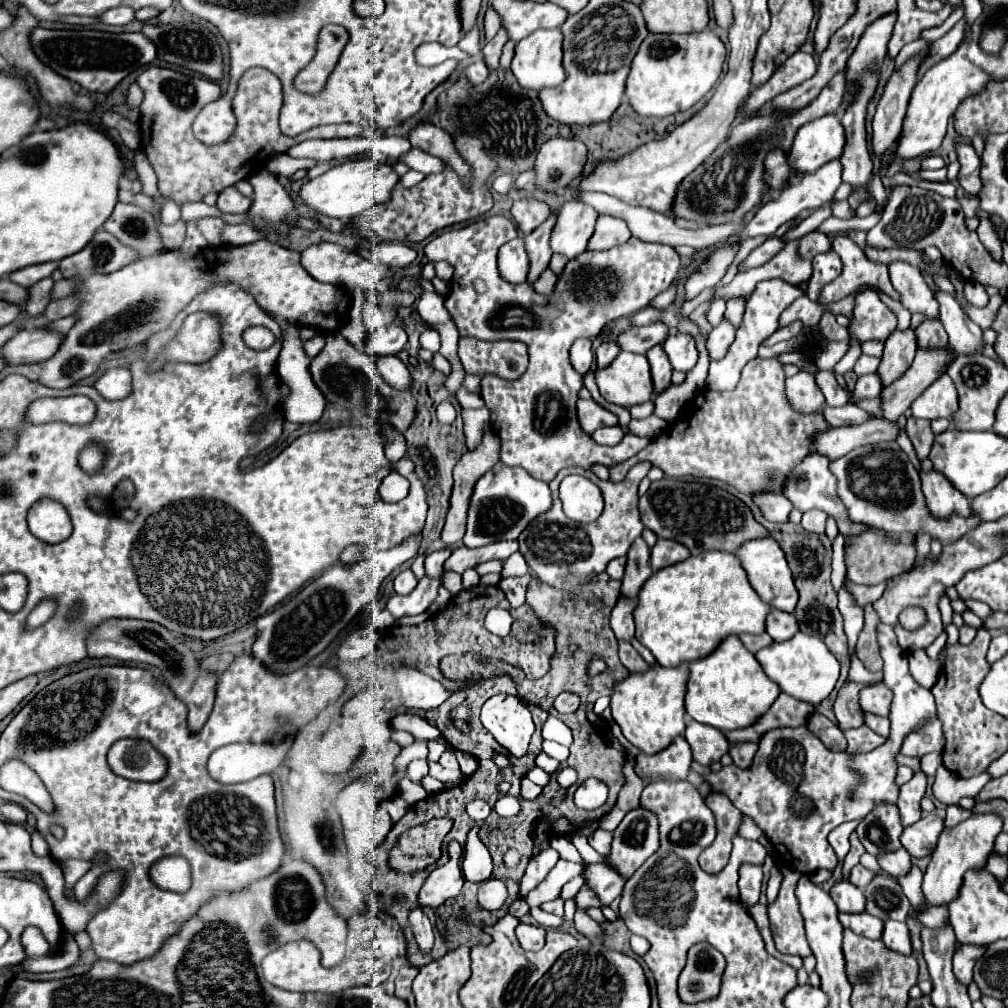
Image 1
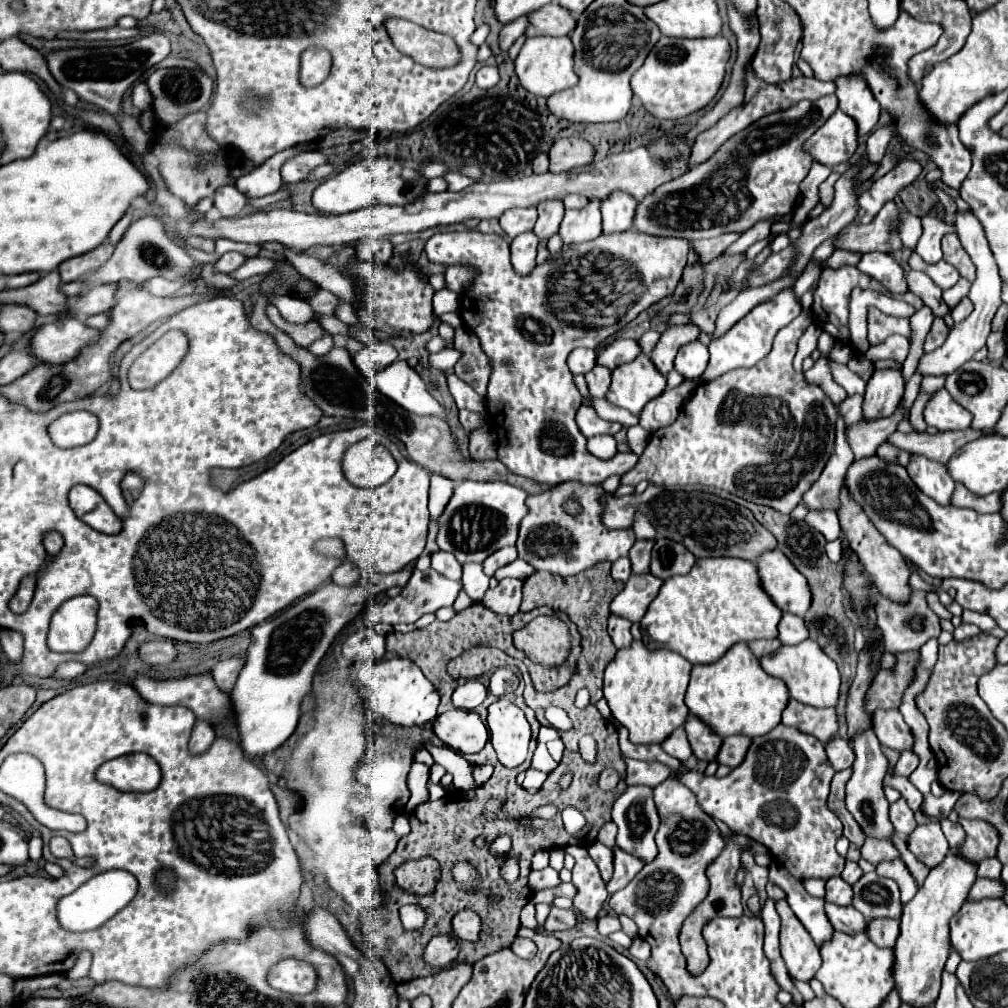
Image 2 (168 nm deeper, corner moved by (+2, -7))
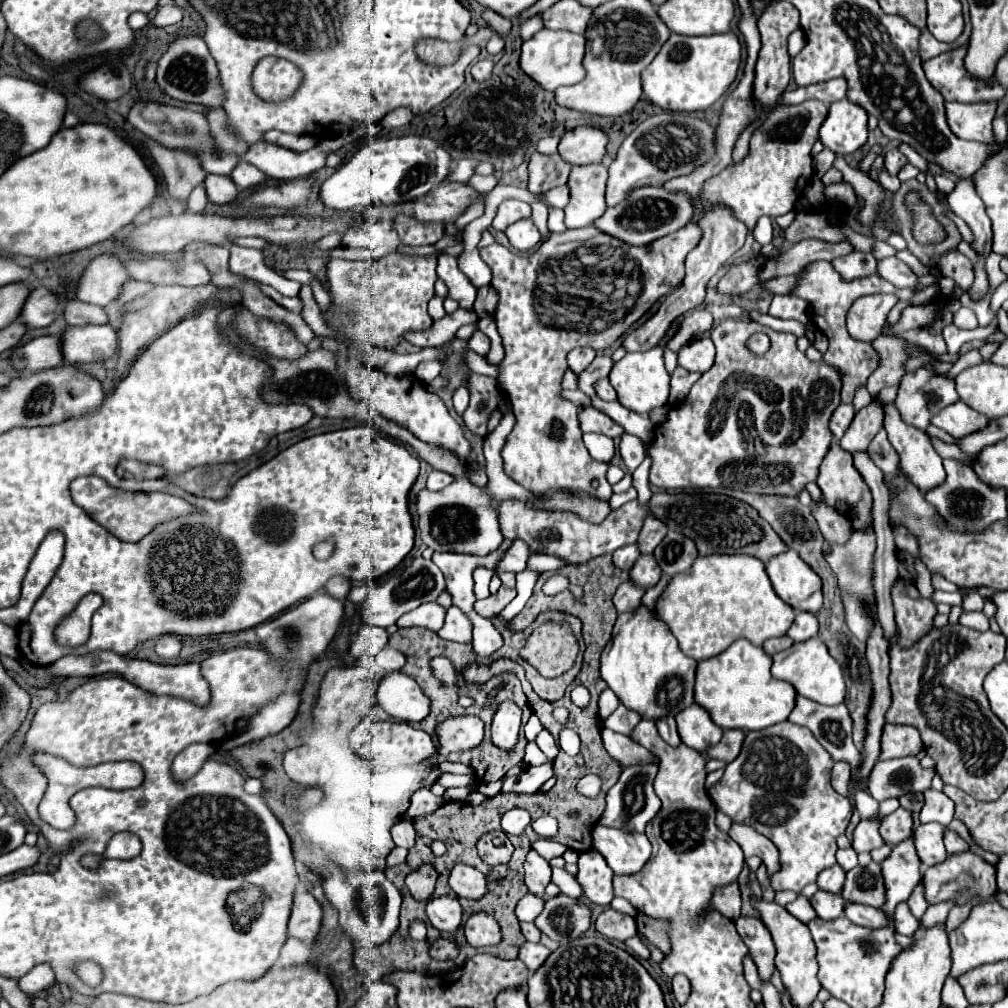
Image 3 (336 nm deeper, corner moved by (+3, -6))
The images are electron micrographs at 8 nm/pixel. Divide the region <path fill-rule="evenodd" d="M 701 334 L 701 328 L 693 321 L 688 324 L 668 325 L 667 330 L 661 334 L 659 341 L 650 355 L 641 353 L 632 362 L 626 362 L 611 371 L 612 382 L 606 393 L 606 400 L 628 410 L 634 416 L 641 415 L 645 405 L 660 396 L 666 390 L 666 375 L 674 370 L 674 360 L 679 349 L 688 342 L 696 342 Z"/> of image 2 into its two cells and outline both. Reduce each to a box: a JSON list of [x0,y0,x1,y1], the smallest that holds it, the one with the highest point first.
[[650,321,701,375],[606,353,666,415]]

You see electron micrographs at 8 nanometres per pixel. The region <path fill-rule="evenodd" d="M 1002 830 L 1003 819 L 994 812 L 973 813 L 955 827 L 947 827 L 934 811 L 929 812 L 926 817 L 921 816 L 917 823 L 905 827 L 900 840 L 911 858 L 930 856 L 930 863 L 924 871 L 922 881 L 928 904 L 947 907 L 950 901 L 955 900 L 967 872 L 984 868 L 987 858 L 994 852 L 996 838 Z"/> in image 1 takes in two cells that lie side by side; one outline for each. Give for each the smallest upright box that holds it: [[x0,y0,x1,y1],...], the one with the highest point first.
[[900,811,944,859],[922,812,1003,907]]

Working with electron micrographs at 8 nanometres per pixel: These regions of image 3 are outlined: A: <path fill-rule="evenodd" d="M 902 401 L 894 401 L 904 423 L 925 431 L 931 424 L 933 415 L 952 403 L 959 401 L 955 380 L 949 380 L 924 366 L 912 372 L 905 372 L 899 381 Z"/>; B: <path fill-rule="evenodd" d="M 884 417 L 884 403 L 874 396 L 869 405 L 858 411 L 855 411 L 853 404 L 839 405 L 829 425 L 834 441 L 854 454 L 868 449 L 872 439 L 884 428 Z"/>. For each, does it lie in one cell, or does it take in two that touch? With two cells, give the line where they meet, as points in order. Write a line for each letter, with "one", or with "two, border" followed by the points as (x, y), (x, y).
A: one
B: two, border (857, 411), (839, 439), (839, 442)

